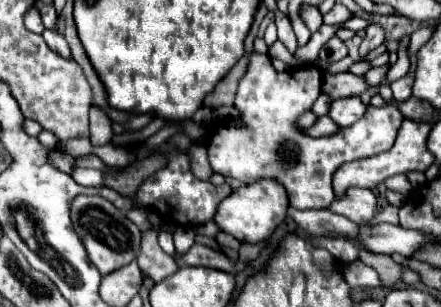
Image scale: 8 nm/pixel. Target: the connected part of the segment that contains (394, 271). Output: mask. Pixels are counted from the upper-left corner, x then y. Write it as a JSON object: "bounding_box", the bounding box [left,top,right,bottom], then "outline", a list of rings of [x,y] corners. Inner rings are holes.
{"bounding_box":[360,252,404,288],"outline":[[[360,252],[360,260],[378,272],[384,288],[398,288],[402,284],[404,266],[396,264],[390,256],[372,256],[372,252]]]}

